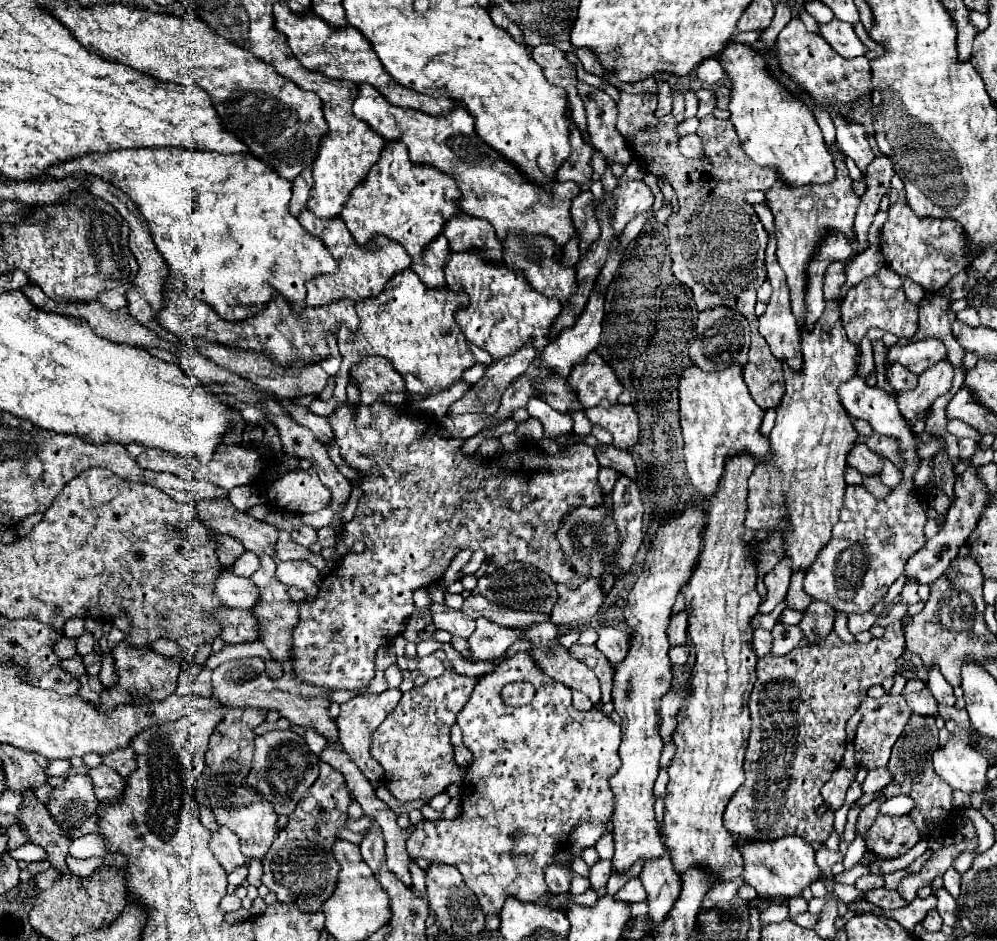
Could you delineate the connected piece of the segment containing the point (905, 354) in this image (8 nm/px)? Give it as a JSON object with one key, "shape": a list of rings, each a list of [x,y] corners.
{"shape":[[[920,339],[908,345],[894,345],[888,351],[888,363],[900,363],[908,371],[920,375],[924,369],[932,367],[940,359],[946,357],[944,343],[940,339]]]}

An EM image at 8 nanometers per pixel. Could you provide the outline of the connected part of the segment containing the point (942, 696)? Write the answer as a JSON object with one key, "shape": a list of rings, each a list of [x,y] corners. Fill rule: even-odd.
{"shape":[[[934,667],[934,669],[928,671],[928,689],[930,689],[930,693],[934,695],[934,699],[940,705],[954,705],[956,703],[956,697],[952,693],[952,685],[938,671],[940,671],[938,667]]]}

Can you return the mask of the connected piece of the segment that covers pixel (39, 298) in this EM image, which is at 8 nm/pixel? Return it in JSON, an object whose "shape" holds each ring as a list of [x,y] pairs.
{"shape":[[[28,283],[24,289],[22,289],[24,293],[26,293],[26,297],[36,305],[36,307],[44,307],[46,305],[46,295],[38,289],[38,285],[34,285],[34,283]]]}

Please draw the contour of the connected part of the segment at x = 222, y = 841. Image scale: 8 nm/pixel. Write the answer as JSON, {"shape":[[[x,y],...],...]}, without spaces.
{"shape":[[[220,825],[218,831],[212,831],[210,849],[216,855],[218,863],[226,869],[226,873],[232,873],[238,865],[246,863],[246,857],[240,851],[238,837],[230,829],[226,829],[224,825]]]}

